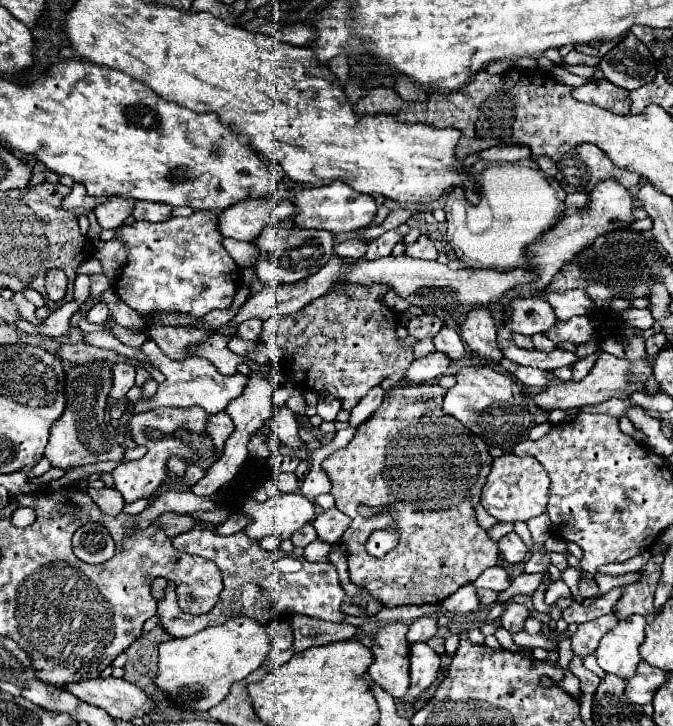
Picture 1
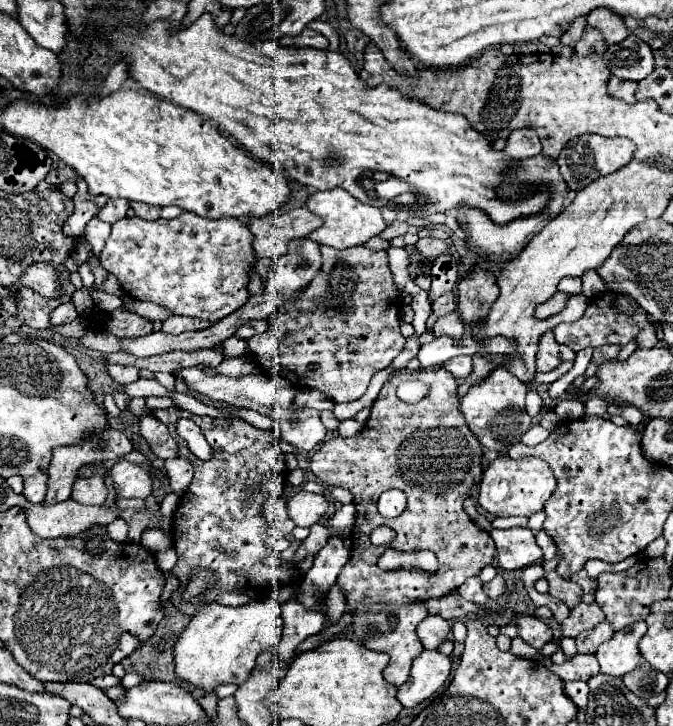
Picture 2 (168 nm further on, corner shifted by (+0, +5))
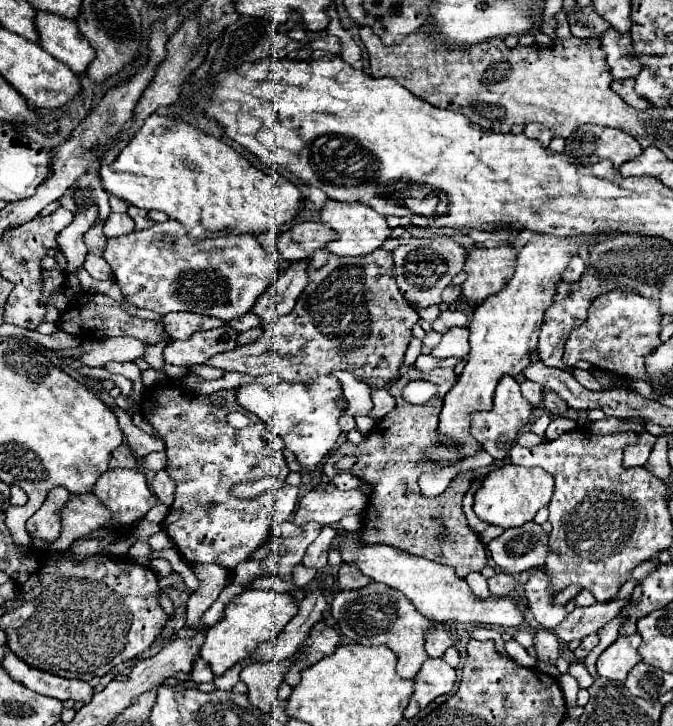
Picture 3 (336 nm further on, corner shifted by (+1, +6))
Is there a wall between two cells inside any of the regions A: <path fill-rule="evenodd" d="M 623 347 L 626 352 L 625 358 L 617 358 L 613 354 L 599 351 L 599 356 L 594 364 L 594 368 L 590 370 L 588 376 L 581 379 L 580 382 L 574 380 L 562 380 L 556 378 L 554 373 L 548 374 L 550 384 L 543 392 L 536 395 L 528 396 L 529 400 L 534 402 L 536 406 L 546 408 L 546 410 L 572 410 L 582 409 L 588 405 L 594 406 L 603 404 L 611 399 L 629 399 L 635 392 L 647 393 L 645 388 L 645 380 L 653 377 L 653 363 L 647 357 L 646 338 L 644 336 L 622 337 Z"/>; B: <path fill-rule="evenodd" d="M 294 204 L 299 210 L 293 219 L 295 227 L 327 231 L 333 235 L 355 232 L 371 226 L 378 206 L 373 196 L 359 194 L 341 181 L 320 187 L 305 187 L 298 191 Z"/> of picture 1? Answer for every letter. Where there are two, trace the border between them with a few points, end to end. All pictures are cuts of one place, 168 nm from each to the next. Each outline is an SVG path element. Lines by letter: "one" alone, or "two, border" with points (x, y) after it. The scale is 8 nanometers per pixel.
A: one
B: one

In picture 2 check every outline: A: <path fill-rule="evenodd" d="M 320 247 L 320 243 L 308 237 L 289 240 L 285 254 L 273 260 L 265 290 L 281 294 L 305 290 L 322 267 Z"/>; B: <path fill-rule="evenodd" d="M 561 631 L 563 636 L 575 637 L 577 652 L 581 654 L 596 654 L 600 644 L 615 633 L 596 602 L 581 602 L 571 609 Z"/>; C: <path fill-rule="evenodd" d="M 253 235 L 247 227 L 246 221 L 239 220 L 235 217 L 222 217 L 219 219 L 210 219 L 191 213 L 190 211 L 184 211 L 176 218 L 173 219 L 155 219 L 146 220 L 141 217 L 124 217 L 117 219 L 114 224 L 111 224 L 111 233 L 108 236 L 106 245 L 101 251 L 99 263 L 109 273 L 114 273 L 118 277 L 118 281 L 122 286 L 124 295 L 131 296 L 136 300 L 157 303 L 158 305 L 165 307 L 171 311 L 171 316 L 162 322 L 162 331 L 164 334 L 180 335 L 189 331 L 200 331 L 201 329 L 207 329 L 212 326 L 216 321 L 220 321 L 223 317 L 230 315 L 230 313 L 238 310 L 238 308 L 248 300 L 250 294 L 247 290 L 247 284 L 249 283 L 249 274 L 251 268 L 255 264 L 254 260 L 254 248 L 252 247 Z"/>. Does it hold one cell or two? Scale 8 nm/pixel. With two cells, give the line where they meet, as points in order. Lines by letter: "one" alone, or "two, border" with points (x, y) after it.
A: one
B: two, border (604, 621), (601, 620), (595, 626), (584, 629), (575, 638)
C: two, border (171, 314), (195, 316), (209, 320), (212, 323)

